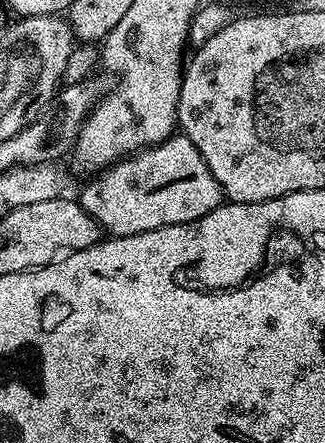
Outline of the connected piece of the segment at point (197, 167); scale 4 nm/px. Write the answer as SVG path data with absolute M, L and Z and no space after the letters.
M176 132L165 141L140 150L137 154L129 154L113 163L106 170L96 173L92 182L83 186L83 191L77 194L78 202L85 212L93 216L93 220L108 235L124 238L141 232L156 230L162 226L185 224L213 212L218 206L224 205L223 189L217 184L213 172L201 160L201 152L193 148L193 140L189 140L182 132Z

